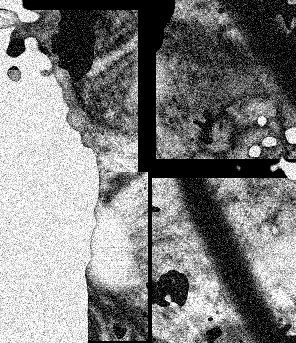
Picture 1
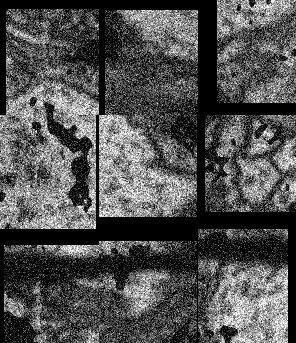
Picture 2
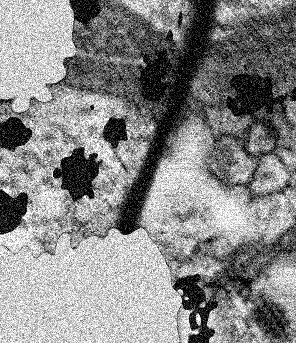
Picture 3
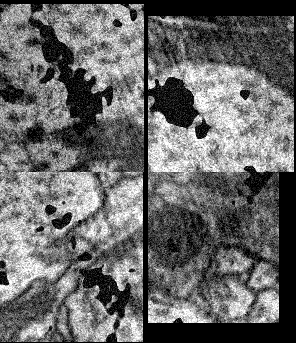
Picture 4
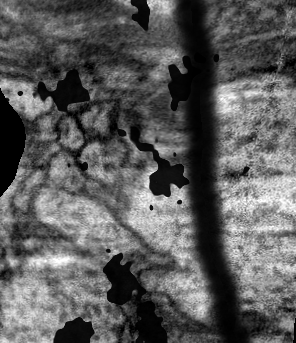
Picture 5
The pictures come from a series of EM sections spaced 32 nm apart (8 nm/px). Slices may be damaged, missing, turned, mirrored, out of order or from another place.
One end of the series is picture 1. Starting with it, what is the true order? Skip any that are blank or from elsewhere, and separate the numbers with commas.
1, 3, 4, 5, 2

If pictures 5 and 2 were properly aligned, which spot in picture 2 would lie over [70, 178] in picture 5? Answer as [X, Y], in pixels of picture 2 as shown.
[286, 197]

